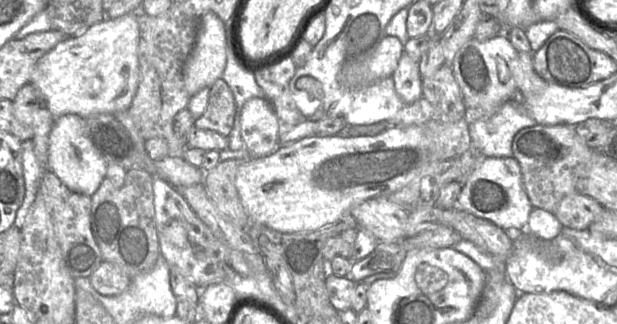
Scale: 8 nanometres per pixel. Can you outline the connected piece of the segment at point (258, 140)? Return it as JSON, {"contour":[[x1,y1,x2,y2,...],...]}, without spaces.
{"contour":[[265,98,247,100,239,111,240,135,251,157,266,157,280,148,280,126]]}

